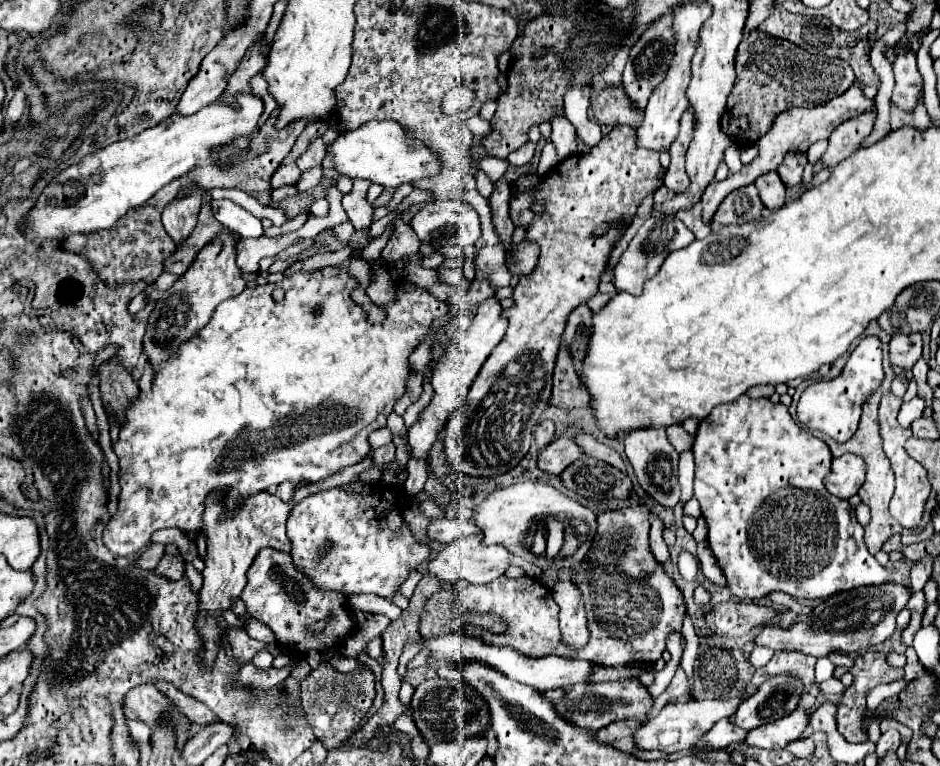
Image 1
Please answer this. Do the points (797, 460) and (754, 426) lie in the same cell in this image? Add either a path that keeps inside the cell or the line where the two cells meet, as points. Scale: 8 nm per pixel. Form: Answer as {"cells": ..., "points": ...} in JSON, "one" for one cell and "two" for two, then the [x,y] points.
{"cells":"one","points":[[776,444]]}

